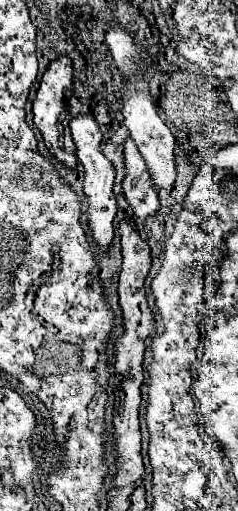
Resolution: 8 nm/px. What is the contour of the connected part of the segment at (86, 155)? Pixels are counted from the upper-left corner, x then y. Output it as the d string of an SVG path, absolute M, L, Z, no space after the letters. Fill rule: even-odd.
M78 113L72 121L70 121L70 131L72 131L72 139L76 143L76 157L84 167L84 195L88 199L88 221L90 221L90 229L92 229L92 237L94 241L102 247L108 249L108 245L112 243L114 237L114 229L112 229L112 221L116 215L116 199L114 199L114 179L116 179L116 171L114 165L104 157L100 143L102 143L102 131L96 123L96 119L88 113Z

